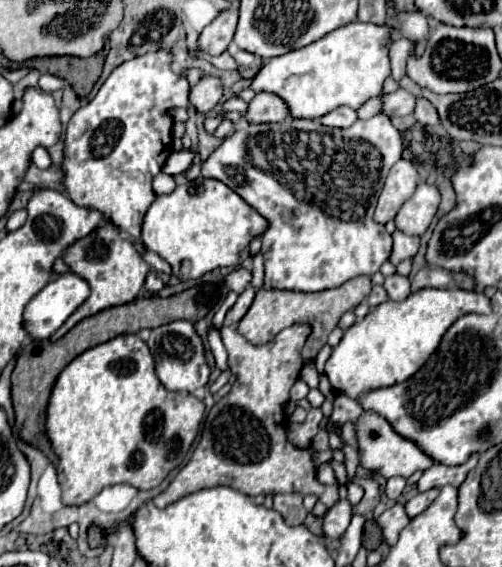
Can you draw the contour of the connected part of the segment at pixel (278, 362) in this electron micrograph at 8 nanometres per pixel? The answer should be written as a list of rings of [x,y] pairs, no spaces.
[[[291,325],[283,329],[267,345],[253,345],[235,327],[223,327],[221,337],[229,353],[229,367],[237,375],[233,389],[221,401],[217,401],[207,413],[201,441],[195,447],[189,463],[177,473],[171,485],[153,499],[159,509],[179,501],[201,489],[227,485],[249,497],[277,495],[277,493],[301,493],[315,495],[327,507],[337,503],[337,487],[321,485],[315,477],[313,449],[297,449],[289,443],[285,433],[285,403],[289,391],[299,379],[303,361],[301,349],[311,333],[309,325]]]

